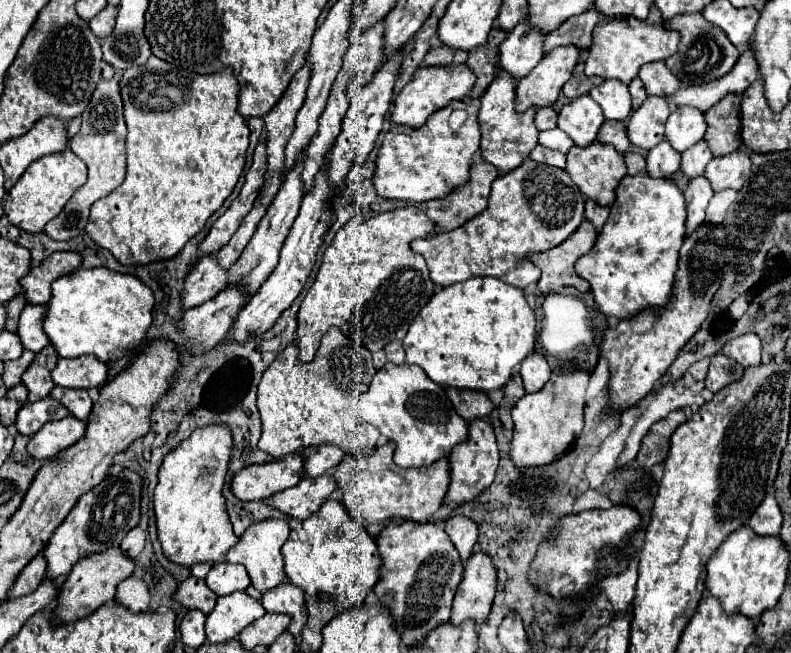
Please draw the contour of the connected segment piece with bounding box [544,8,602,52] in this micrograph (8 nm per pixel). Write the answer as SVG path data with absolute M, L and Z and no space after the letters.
M590 8L580 16L568 18L560 28L556 28L554 32L548 34L548 38L544 42L546 52L550 52L556 46L566 46L566 44L576 44L586 50L592 42L592 30L600 18L602 18L602 14L596 8Z

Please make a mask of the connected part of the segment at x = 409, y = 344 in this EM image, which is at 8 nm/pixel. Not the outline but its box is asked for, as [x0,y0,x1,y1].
[406,278,536,392]

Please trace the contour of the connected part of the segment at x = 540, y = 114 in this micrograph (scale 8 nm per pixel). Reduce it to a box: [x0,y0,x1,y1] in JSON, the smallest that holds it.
[536,106,558,130]

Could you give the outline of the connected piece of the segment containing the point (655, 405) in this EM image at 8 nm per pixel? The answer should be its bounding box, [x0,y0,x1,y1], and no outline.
[616,358,710,468]

